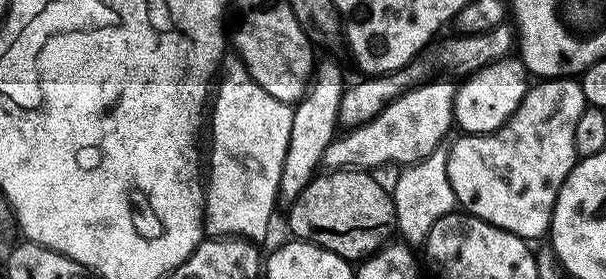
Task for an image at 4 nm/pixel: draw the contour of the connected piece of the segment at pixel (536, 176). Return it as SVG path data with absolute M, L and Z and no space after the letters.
M541 78L529 86L516 112L498 130L488 135L461 134L448 153L449 183L457 204L467 214L519 239L547 236L558 193L578 162L574 129L585 106L575 78Z

